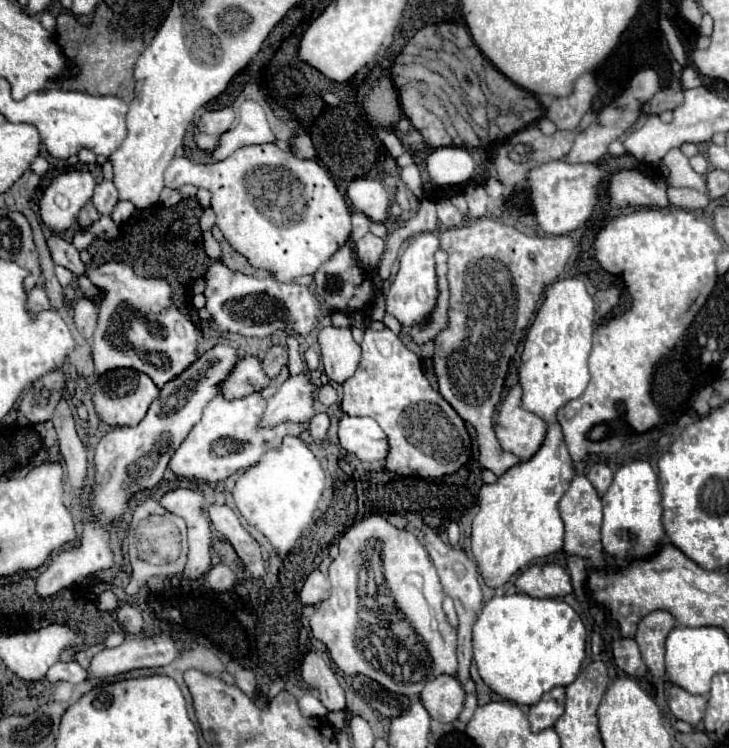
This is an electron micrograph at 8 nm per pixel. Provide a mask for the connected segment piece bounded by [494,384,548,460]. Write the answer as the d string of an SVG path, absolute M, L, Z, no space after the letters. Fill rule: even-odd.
M516 384L500 406L494 430L506 452L520 460L530 460L544 444L548 424L540 416L522 408L522 386Z

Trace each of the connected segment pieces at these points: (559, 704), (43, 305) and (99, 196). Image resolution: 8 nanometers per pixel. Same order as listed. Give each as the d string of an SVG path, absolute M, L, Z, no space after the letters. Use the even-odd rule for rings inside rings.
M556 686L550 692L546 692L538 704L530 706L528 712L528 720L534 732L542 732L546 728L550 728L564 712L564 688Z
M34 288L28 292L28 302L26 302L26 310L36 316L38 312L44 312L44 310L50 310L50 300L46 296L46 290L44 288Z
M104 180L102 184L96 186L94 190L94 198L92 198L98 214L112 214L114 206L118 204L118 190L112 182Z

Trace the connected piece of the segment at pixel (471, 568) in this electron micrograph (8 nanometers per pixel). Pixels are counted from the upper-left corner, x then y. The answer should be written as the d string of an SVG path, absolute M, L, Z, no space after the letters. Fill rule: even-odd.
M426 528L426 550L430 552L430 558L432 558L432 562L438 570L444 592L454 600L454 606L456 606L456 612L458 612L458 620L460 620L460 626L458 626L458 664L460 666L458 666L456 678L464 686L466 680L470 678L470 664L472 664L472 624L476 620L476 612L478 612L480 602L482 602L478 570L476 570L474 560L462 548L456 548L456 546L450 546L450 544L446 546L432 528Z

